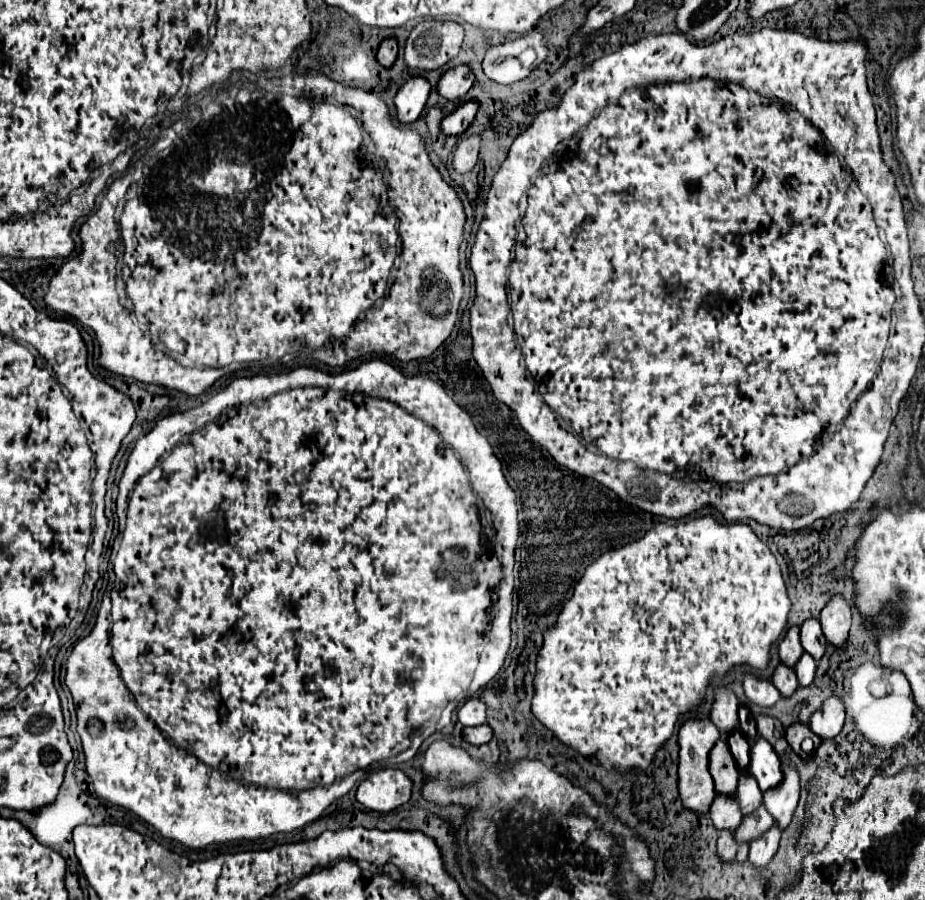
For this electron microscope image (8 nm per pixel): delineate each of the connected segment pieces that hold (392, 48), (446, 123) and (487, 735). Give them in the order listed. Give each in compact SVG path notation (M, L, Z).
M386 39L380 43L378 47L378 55L376 55L376 61L382 65L382 67L392 67L396 63L396 53L398 53L399 46L396 43L396 39Z
M468 101L468 103L460 105L454 113L446 115L446 117L442 119L442 123L440 123L442 135L452 135L452 137L456 137L456 135L464 133L464 131L468 129L468 125L472 123L474 115L476 115L476 109L478 109L478 103Z
M484 723L484 725L478 725L478 727L464 729L464 737L472 745L482 745L482 743L488 743L492 739L492 729L490 729L490 725Z

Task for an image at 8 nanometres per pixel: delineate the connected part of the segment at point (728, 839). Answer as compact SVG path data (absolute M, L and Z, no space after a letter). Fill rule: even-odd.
M720 833L718 837L718 857L726 863L742 863L748 859L748 845L744 843L736 843L736 839L732 835L724 835Z

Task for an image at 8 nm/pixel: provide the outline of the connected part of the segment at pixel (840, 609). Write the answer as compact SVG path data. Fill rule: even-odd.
M840 595L832 597L830 603L820 613L820 623L826 641L840 651L846 651L848 647L850 617L852 617L852 605L844 601Z

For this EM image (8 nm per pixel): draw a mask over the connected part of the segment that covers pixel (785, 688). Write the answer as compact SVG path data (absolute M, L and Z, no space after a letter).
M778 665L778 669L774 671L774 677L772 677L772 683L774 683L774 687L780 691L780 695L784 699L792 697L794 691L798 689L798 681L796 681L794 671L786 669L784 665Z

